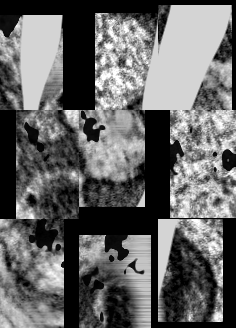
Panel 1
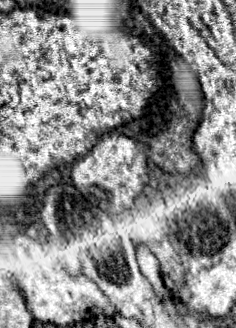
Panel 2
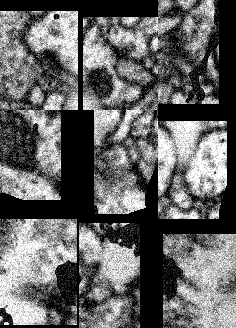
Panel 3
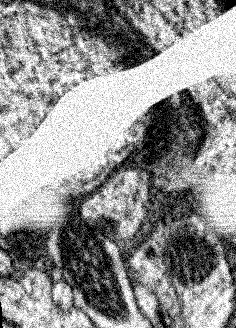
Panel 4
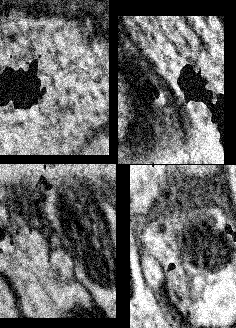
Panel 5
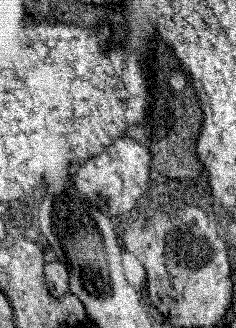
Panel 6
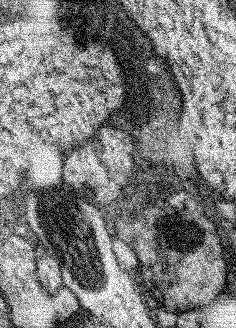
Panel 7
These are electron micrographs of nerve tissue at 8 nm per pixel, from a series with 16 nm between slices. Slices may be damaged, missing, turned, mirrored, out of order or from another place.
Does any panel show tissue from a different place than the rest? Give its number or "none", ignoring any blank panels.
3

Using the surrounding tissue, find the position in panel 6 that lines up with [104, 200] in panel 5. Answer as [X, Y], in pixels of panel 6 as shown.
[99, 213]

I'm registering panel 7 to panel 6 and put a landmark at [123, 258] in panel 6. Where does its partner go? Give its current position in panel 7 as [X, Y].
[114, 247]

